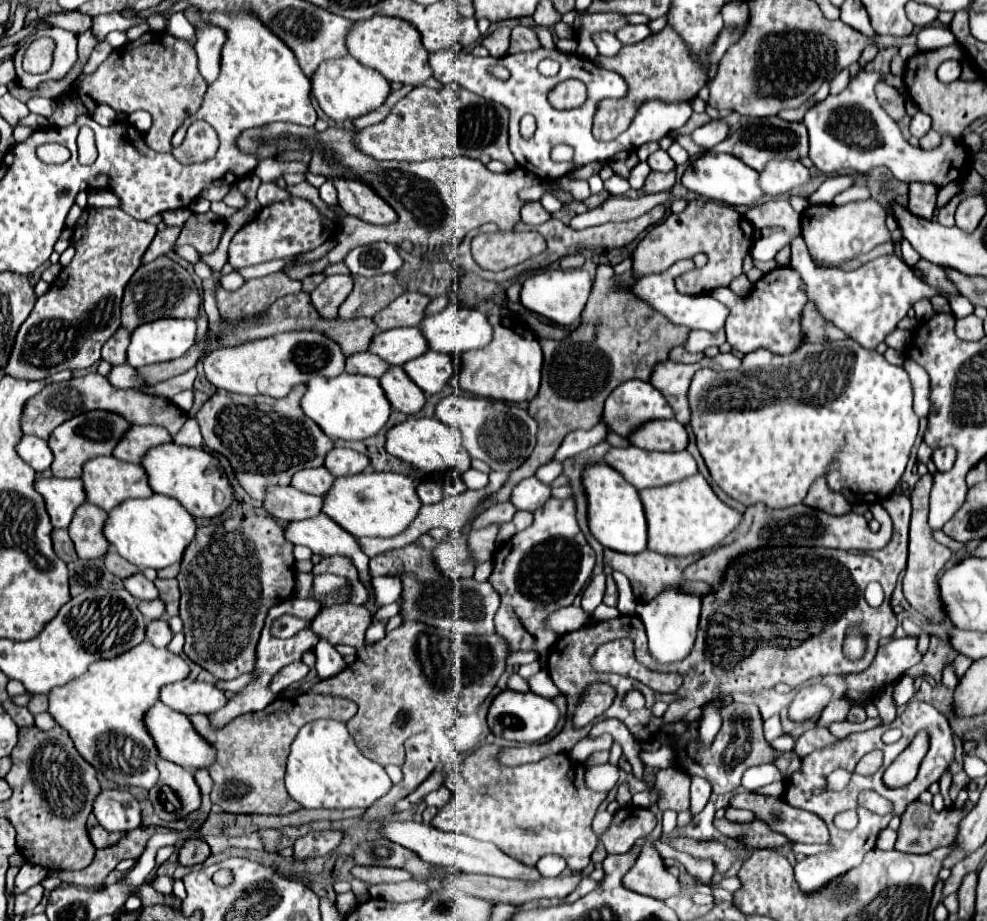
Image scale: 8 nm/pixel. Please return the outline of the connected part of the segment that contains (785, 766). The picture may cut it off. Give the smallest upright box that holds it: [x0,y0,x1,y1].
[775,751,801,779]

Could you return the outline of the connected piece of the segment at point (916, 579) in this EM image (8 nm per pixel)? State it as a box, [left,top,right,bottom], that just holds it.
[903,473,951,621]

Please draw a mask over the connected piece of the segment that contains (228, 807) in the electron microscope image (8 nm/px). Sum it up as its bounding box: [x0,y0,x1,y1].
[189,693,357,815]

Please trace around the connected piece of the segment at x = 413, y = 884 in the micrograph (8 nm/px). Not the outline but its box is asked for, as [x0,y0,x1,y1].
[371,881,431,901]

